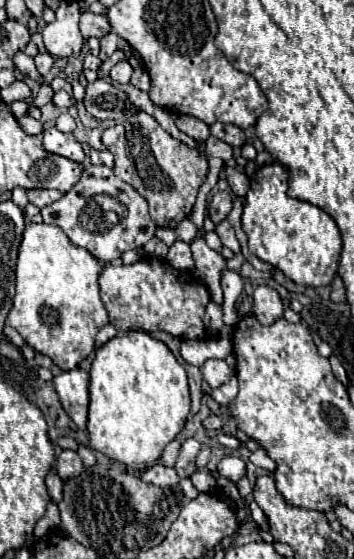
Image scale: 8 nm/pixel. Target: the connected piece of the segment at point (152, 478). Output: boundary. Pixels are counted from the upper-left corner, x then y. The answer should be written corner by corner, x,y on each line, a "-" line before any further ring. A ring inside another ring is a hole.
156,462
152,468
142,472
142,480
158,488
170,488
172,486
172,468
166,468
160,462

